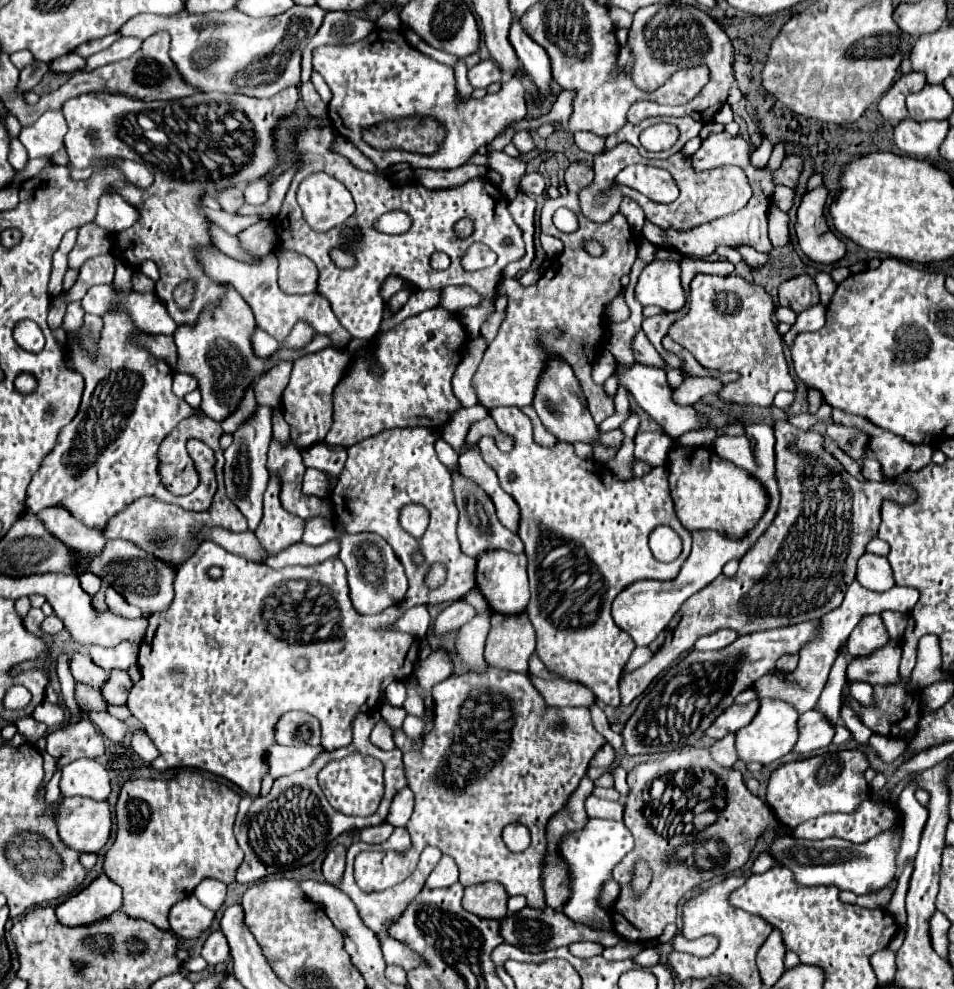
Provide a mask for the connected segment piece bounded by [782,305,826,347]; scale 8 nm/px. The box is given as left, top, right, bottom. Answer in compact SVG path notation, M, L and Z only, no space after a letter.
M812 305L812 307L808 307L806 311L802 311L798 315L796 325L782 339L784 339L784 343L788 347L792 347L792 343L794 343L794 339L796 339L798 333L818 331L824 325L824 321L826 321L826 309L824 309L824 305Z

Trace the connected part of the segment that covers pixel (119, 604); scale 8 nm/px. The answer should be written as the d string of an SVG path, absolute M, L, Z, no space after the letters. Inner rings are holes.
M112 587L106 589L106 609L110 613L116 613L120 617L126 617L126 619L140 619L142 617L142 611L138 611L138 607L130 607L124 597L114 591Z

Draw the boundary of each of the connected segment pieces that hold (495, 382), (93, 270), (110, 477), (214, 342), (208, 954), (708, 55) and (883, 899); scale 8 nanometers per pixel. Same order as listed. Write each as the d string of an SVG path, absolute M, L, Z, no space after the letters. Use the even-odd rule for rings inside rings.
M576 161L566 169L568 195L558 199L548 199L544 203L540 217L542 231L546 235L558 237L564 243L564 251L554 259L548 271L544 271L544 277L532 287L524 287L516 279L502 279L498 283L496 299L500 295L508 297L506 319L502 321L502 329L498 331L496 339L488 345L484 359L472 379L478 399L486 409L494 409L502 405L514 405L522 409L526 405L532 405L546 363L550 359L562 359L574 369L574 375L584 391L588 409L596 425L600 425L606 417L614 415L616 411L614 399L606 395L602 385L596 385L592 381L592 361L596 357L596 343L604 343L606 337L610 301L622 291L620 279L622 275L630 273L630 267L638 253L638 245L630 225L620 213L616 213L614 219L610 219L604 225L592 223L580 213L578 191L590 183L592 183L592 167L586 161ZM558 207L568 207L578 215L580 221L578 231L566 235L554 227L552 215ZM586 239L596 239L604 243L606 247L604 255L592 257L586 251L582 251L582 243ZM532 361L534 361L534 377L532 377Z
M92 257L92 259L88 259L80 267L80 277L72 289L63 291L66 303L80 301L84 297L84 293L88 291L88 287L92 287L92 285L112 283L112 277L114 277L114 257Z
M116 309L102 318L104 331L98 343L98 357L92 359L90 351L80 345L66 347L66 361L84 377L86 389L76 419L62 429L60 445L56 445L34 475L28 487L26 509L38 513L46 507L60 505L100 533L112 515L144 495L156 495L162 501L178 503L190 511L210 509L216 493L216 477L214 452L208 446L193 442L193 448L187 448L199 475L205 475L190 495L174 497L162 487L158 475L158 447L162 439L182 419L198 411L172 393L174 369L166 367L164 359L132 343L138 329L126 311Z
M226 283L226 289L228 289L228 293L222 299L220 307L216 307L216 305L206 307L206 311L202 311L196 327L178 327L174 333L174 343L178 347L176 371L194 375L194 379L198 379L198 391L202 395L200 409L218 423L222 419L226 419L232 411L238 409L238 405L240 405L246 389L252 385L254 377L270 371L280 361L296 361L302 355L330 347L330 339L326 339L326 335L316 335L308 347L302 347L302 351L286 351L282 347L274 353L274 359L270 359L270 363L262 363L262 359L258 359L254 355L254 349L250 343L254 329L256 329L254 315L250 311L250 307L246 305L246 301L236 293L236 289L232 285Z
M212 931L202 947L202 957L208 961L208 965L218 965L228 961L230 947L222 931Z
M668 1L668 3L654 3L650 7L642 7L634 13L634 21L630 27L628 35L630 49L636 57L634 67L632 67L632 79L642 91L656 91L660 85L666 83L666 79L676 73L682 67L692 67L692 65L706 65L710 69L710 83L686 105L680 107L664 107L664 105L654 105L650 101L638 101L630 107L628 111L628 121L630 123L640 123L646 117L692 117L696 121L708 123L714 119L714 115L720 111L720 107L726 103L728 91L734 83L734 49L720 25L702 9L694 5L686 5L680 1Z
M884 889L884 891L878 891L878 893L868 893L868 895L854 895L854 893L848 893L848 891L840 891L842 901L854 903L854 905L860 905L860 907L886 907L890 897L892 897L890 889Z

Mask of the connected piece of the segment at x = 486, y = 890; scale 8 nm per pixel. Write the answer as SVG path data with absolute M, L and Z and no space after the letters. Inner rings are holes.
M480 883L480 885L466 887L462 907L478 917L502 921L508 915L506 901L508 901L508 895L502 883Z

